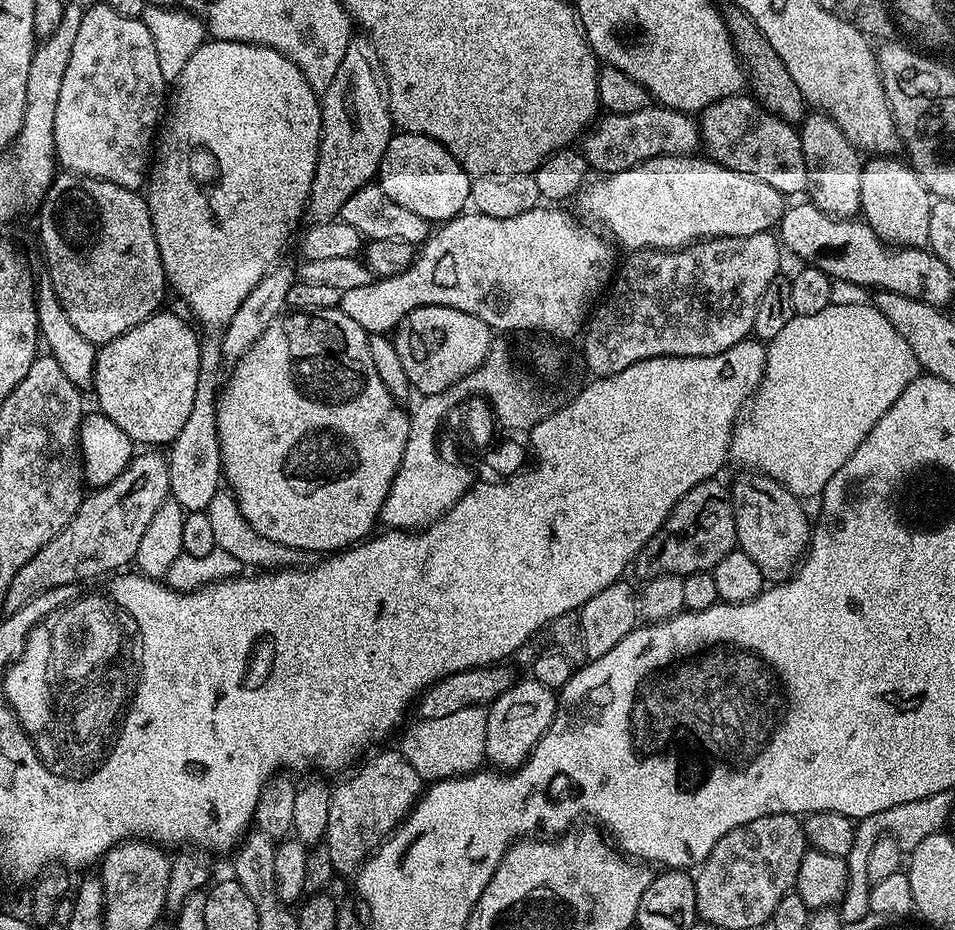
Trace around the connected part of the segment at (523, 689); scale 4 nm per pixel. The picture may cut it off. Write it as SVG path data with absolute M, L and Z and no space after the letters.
M531 678L517 679L512 688L506 690L506 694L502 694L497 700L493 700L487 709L484 751L487 763L500 770L519 768L531 754L532 748L542 739L544 731L552 724L552 719L556 716L557 703L557 693L542 686L542 682Z

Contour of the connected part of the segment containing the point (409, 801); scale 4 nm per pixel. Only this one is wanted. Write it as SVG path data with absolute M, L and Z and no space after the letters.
M399 750L375 752L355 765L353 776L345 775L345 780L331 789L329 822L322 844L328 847L328 860L336 872L355 873L370 853L399 828L422 795L420 776Z

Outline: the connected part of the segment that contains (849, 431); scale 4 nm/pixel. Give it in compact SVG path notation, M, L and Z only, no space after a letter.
M834 302L830 306L826 306L826 310L818 310L818 314L795 315L790 322L786 322L786 327L779 334L774 334L774 338L767 341L764 377L760 387L756 389L755 396L750 401L752 420L741 419L732 429L731 459L745 464L743 466L745 469L759 470L768 475L796 497L819 497L824 491L826 482L830 482L830 478L834 478L834 474L838 474L838 470L842 470L842 466L846 466L846 462L852 457L854 450L858 450L858 446L862 446L866 434L870 434L870 430L874 430L878 418L882 418L882 414L886 414L886 410L890 410L890 406L894 406L894 402L898 402L898 394L902 394L902 390L906 390L906 386L910 386L910 382L915 376L921 375L921 372L920 364L914 358L914 350L910 350L906 338L902 338L902 334L898 334L898 330L894 330L894 326L890 326L890 322L876 308L875 303L840 304L840 302Z

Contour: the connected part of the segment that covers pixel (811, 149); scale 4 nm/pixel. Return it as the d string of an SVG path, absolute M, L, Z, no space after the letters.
M819 110L809 111L799 125L798 131L804 161L809 168L806 192L807 195L812 195L809 196L811 203L833 218L855 217L860 212L860 169L862 167L861 153L857 145L849 142L839 126L826 113Z

